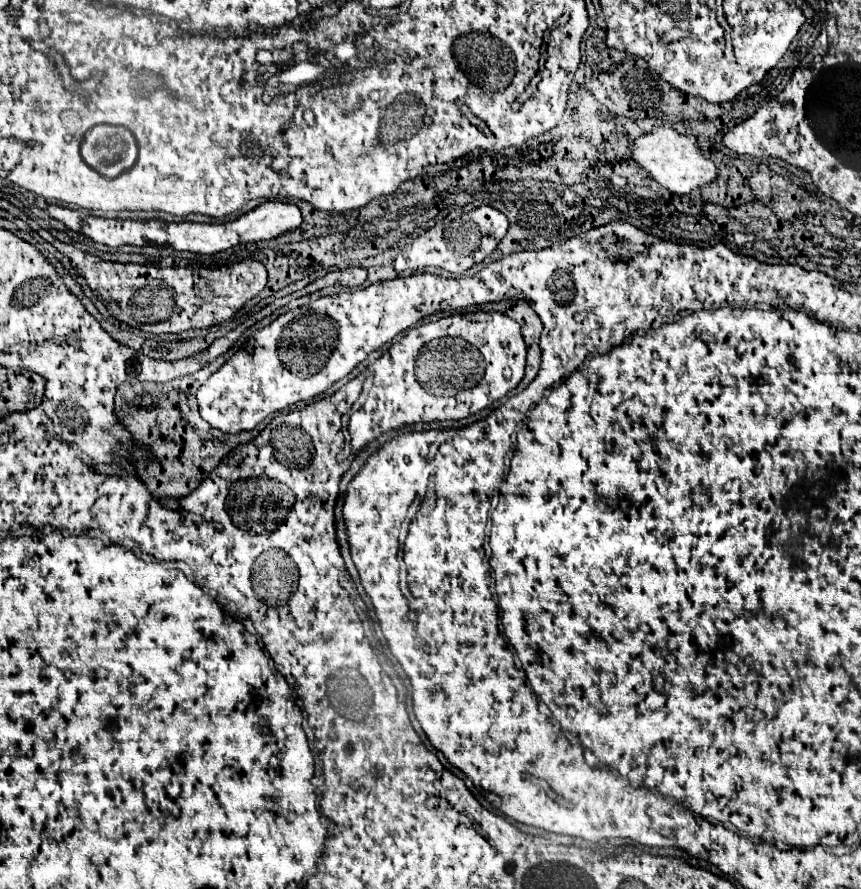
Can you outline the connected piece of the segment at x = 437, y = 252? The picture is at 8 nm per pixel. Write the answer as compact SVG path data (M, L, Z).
M478 206L472 212L452 210L448 212L446 218L442 218L424 234L414 238L412 244L404 246L394 260L394 268L420 270L436 266L452 274L462 274L464 270L472 268L472 264L480 264L488 254L492 254L500 244L500 240L506 236L506 230L508 230L508 218L492 206Z

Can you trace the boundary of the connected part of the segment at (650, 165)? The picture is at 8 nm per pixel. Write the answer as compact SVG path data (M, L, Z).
M658 126L658 128L650 130L648 134L640 136L632 146L632 156L644 170L650 172L650 176L660 186L664 186L666 190L680 194L680 196L690 194L694 188L702 188L706 184L714 182L718 176L716 164L702 154L700 146L696 144L696 138L678 134L670 126Z

